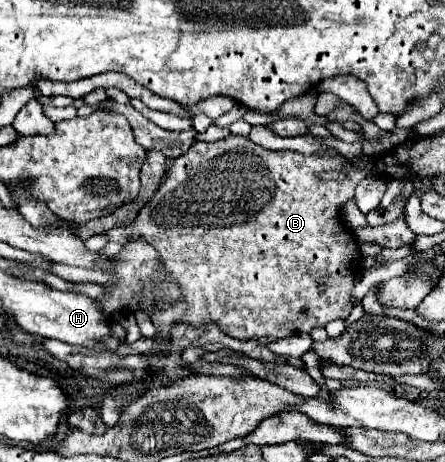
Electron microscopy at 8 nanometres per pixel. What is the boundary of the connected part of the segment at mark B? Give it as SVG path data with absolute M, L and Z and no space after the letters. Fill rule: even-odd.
M229 134L227 138L207 144L207 142L195 142L183 156L179 156L169 172L167 182L155 192L155 196L143 206L143 210L139 212L137 220L131 226L121 226L121 228L113 228L107 232L109 240L125 244L131 238L145 238L151 246L157 248L161 260L163 260L163 272L155 272L153 278L155 280L163 280L167 276L173 276L175 280L179 280L181 284L181 296L175 304L157 304L157 312L153 312L153 322L159 328L159 334L155 336L155 340L169 340L169 326L175 322L187 322L187 324L207 324L207 322L217 322L221 326L221 330L233 338L239 340L251 340L251 338L259 338L261 342L277 342L281 338L287 338L295 332L311 332L317 326L325 326L327 322L335 320L335 318L347 318L353 310L351 304L351 290L353 284L357 280L357 274L361 270L361 260L363 254L359 252L359 246L355 242L353 232L347 228L347 224L343 224L341 220L341 208L353 200L355 194L355 186L365 178L367 174L353 166L345 156L305 156L299 152L291 152L291 150L265 150L257 144L253 144L249 138L245 136L233 136ZM321 172L341 172L343 176L335 178L335 180L321 180L319 174ZM319 286L325 286L325 292L319 292Z

